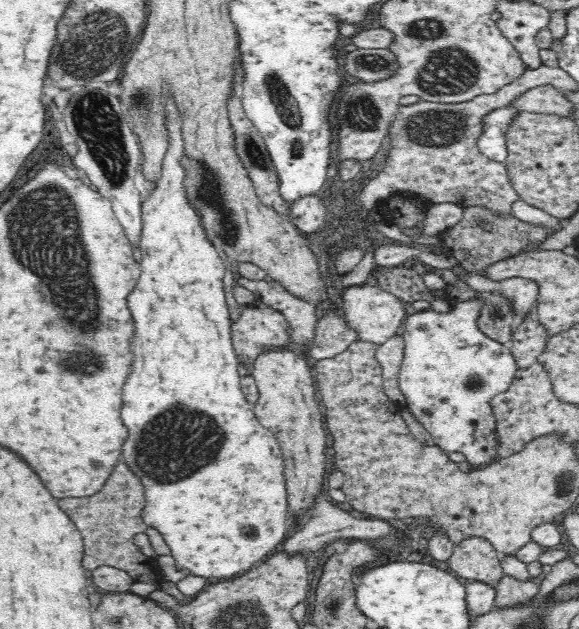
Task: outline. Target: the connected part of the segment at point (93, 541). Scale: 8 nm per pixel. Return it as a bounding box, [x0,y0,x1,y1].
[58,464,166,585]

